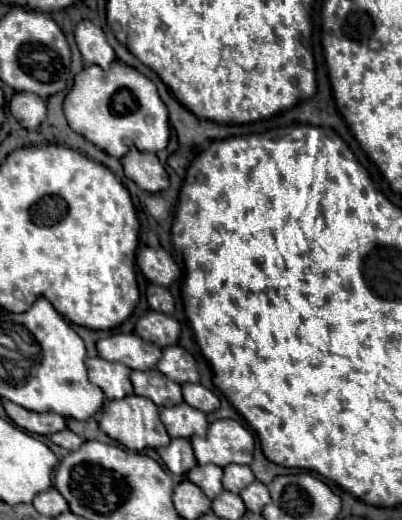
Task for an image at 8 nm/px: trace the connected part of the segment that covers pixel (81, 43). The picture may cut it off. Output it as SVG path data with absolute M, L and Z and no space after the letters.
M82 20L76 26L74 36L76 36L76 44L82 54L84 64L110 68L110 64L116 60L116 54L114 54L112 46L106 42L102 28L92 24L90 20Z

